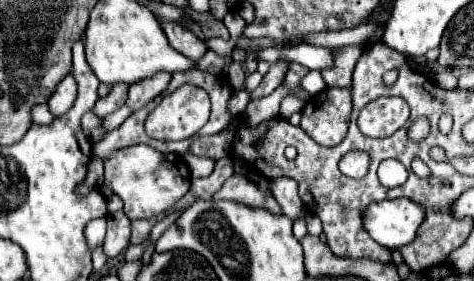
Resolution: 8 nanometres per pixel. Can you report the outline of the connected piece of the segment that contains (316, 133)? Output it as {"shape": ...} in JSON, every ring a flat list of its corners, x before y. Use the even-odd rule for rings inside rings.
{"shape":[[330,89,308,99,306,109,302,109,300,127,320,145,338,145,344,141,348,131,348,119,352,111,350,89],[320,95,326,95,325,105,320,107],[316,107,316,109,314,109],[320,127,320,129,319,129]]}

